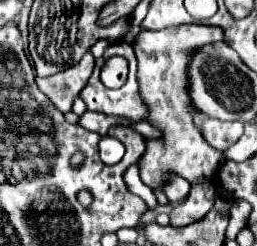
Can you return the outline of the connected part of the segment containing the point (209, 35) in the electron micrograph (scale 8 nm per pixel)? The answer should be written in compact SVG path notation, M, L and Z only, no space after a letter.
M189 24L189 26L175 26L165 30L145 30L137 34L133 42L133 50L139 62L139 92L149 110L149 122L159 126L165 134L163 140L147 140L147 152L141 158L141 180L155 190L157 202L165 205L169 201L165 194L159 192L161 182L165 182L165 174L173 170L189 180L189 184L209 184L215 180L219 168L225 162L223 154L217 154L203 138L201 132L193 126L189 116L189 96L185 92L187 78L185 66L189 62L189 54L203 44L213 44L223 40L223 30L217 26L203 26L203 24Z

